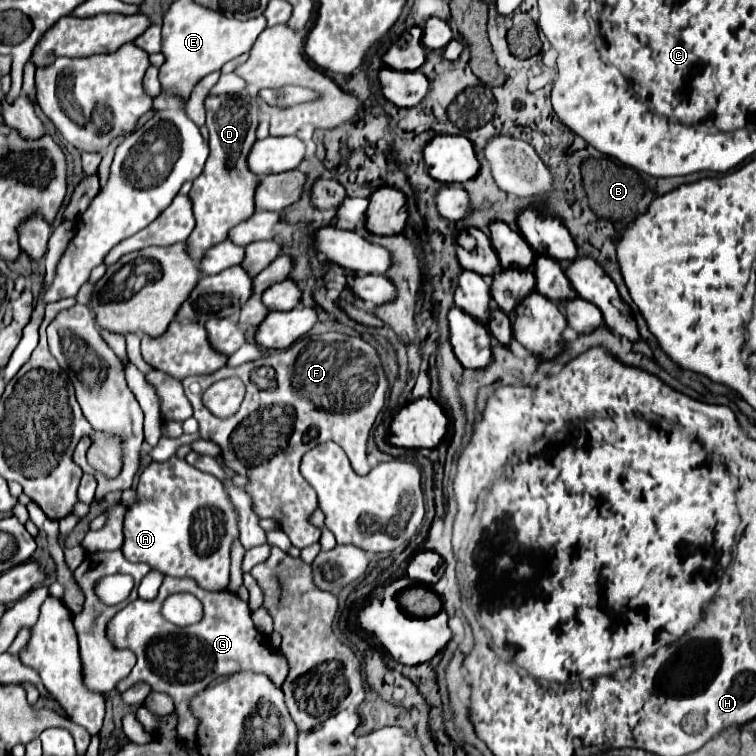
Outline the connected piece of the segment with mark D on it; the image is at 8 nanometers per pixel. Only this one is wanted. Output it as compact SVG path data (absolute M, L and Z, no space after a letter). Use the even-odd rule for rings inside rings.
M221 95L221 97L207 97L205 99L207 109L207 129L209 129L209 147L211 155L205 163L205 171L201 177L193 181L193 187L189 191L189 199L193 203L193 215L197 219L197 225L193 233L187 237L187 251L189 257L195 261L201 261L203 253L225 241L229 227L235 227L243 219L249 219L249 215L255 213L253 207L253 187L257 187L257 175L253 175L245 167L245 155L249 153L249 147L255 143L255 129L259 121L259 107L255 99L249 95Z

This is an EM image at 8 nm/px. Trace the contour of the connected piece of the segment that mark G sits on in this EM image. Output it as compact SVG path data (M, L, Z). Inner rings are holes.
M165 577L159 589L159 595L153 601L135 599L119 613L111 617L107 623L107 639L113 643L115 649L129 649L135 653L137 663L129 677L117 683L117 691L125 691L135 683L147 683L151 691L165 693L173 699L175 715L177 715L177 735L183 741L193 741L197 733L197 719L191 715L187 701L197 693L203 691L213 679L229 677L237 671L257 671L271 675L271 679L281 687L287 675L287 663L283 655L275 655L267 639L255 629L251 621L251 611L245 601L241 601L235 593L211 593L201 589L193 579L179 579L179 577ZM177 591L195 593L195 597L203 603L203 619L189 627L177 627L167 623L159 609L165 597Z

